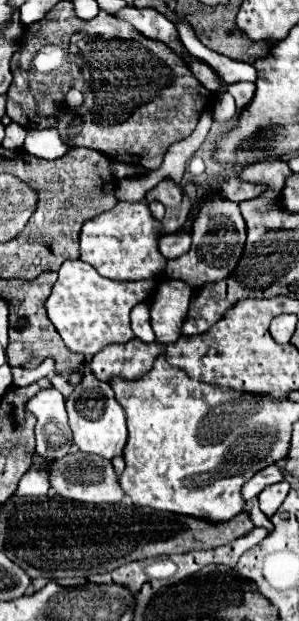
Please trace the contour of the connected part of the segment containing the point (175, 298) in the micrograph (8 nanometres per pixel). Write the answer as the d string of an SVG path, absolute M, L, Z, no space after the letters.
M171 279L157 289L151 305L151 325L155 331L155 341L173 343L181 337L189 299L191 287L185 285L185 281Z

